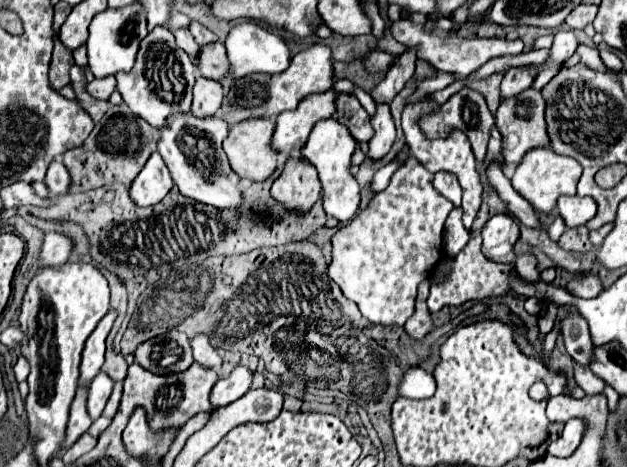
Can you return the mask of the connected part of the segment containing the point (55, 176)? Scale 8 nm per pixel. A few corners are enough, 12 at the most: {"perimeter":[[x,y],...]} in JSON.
{"perimeter":[[60,158],[48,166],[44,184],[52,194],[68,192],[70,174]]}

